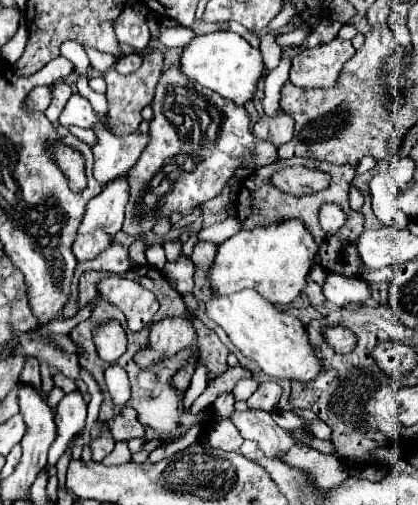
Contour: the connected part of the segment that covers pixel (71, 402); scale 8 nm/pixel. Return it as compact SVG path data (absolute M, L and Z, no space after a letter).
M74 390L68 392L56 406L56 426L58 426L58 438L54 440L54 446L49 449L47 473L52 466L55 466L70 440L84 430L84 420L86 420L86 402L82 398L82 392Z

